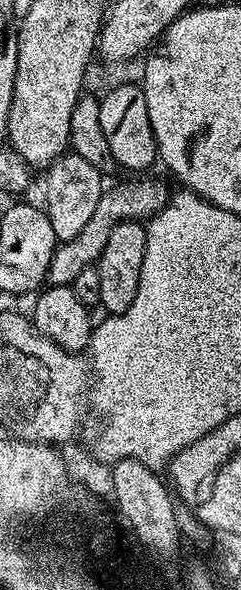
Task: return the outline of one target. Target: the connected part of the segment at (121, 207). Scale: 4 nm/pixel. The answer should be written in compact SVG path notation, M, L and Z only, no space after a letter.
M138 175L135 181L122 181L103 192L100 203L96 203L96 211L92 211L92 219L84 223L80 233L74 239L61 242L55 248L50 269L46 272L46 281L50 285L73 286L76 275L84 267L94 265L104 249L104 243L108 241L108 235L112 233L112 227L116 227L121 221L142 221L149 219L159 213L166 202L172 196L172 189L169 189L158 177L146 177L150 175Z

